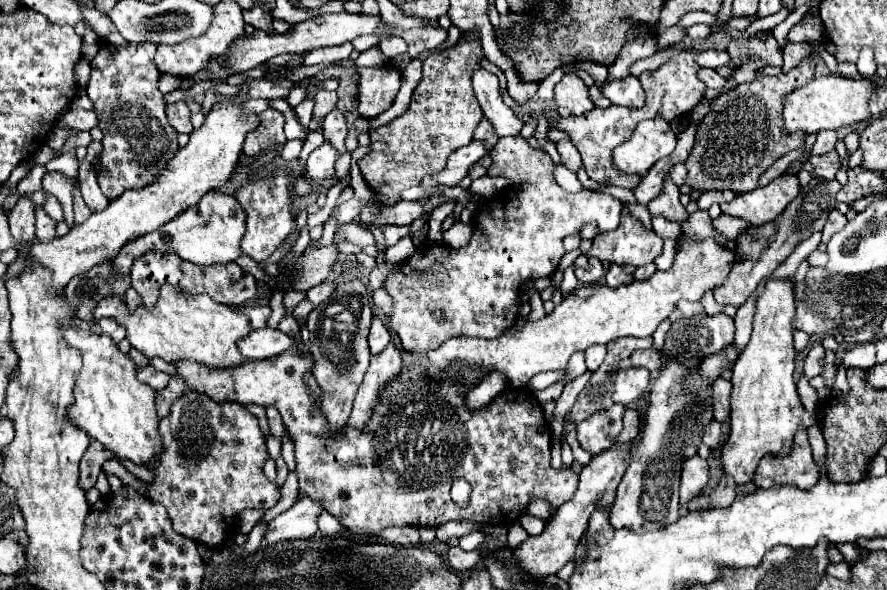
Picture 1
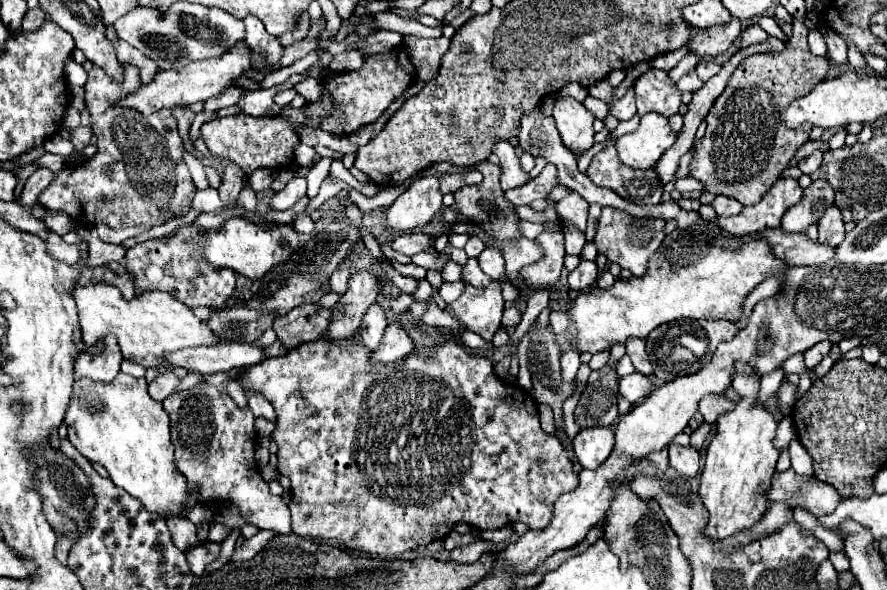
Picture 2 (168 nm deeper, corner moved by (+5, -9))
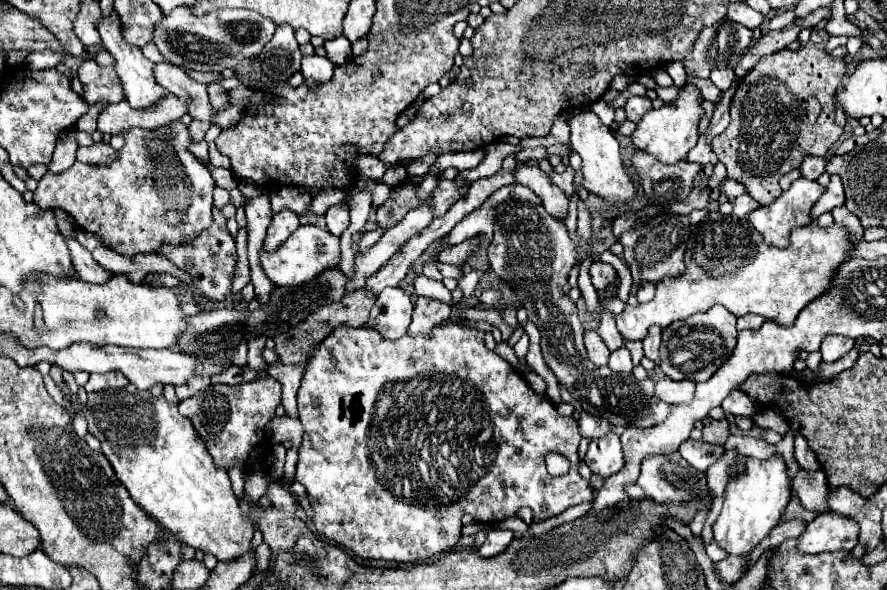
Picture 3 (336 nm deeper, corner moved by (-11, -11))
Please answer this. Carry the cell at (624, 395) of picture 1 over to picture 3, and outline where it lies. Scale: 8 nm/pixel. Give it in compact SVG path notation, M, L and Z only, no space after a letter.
M660 379L654 385L654 395L662 399L668 405L676 403L688 403L694 395L694 381L672 381L672 379Z

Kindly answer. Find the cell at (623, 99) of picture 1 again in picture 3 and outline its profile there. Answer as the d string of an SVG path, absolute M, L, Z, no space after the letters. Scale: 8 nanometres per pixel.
M628 97L626 107L624 107L628 121L634 121L634 123L638 123L638 119L640 119L648 109L652 109L652 101L650 101L648 97Z

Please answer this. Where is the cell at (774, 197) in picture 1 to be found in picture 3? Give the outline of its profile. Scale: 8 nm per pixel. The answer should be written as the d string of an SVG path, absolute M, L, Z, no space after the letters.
M800 177L774 203L770 203L766 207L758 207L756 211L752 211L748 215L748 219L750 219L752 227L762 235L764 243L772 243L776 247L788 247L788 235L790 235L790 231L794 227L802 227L802 225L810 223L810 209L812 209L812 205L818 201L818 197L822 193L824 193L822 185L818 185L816 181Z

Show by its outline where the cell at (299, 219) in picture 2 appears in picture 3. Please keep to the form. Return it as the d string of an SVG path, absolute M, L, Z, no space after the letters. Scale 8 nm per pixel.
M288 185L288 187L278 187L276 191L270 193L270 203L272 203L272 211L278 213L280 209L292 209L298 215L308 215L310 213L310 193L302 187L296 185Z

